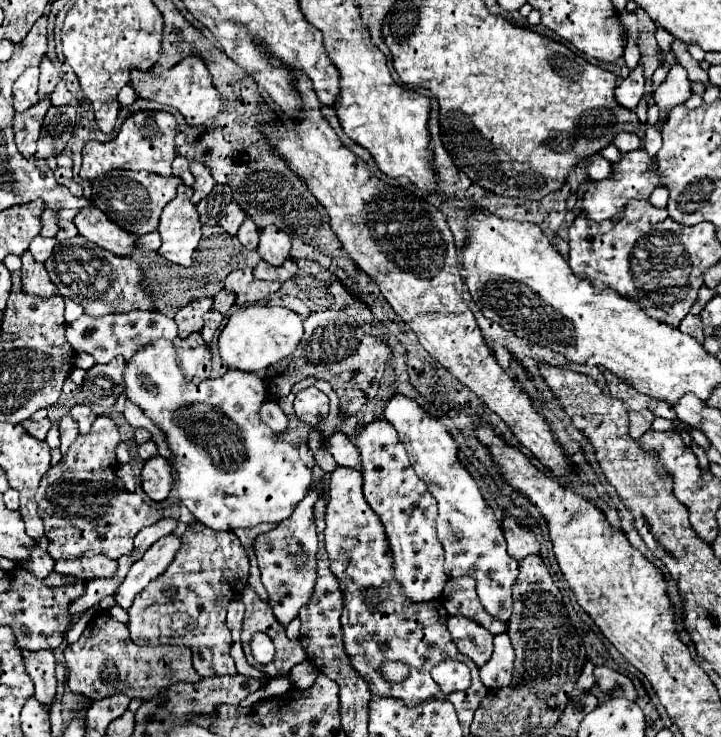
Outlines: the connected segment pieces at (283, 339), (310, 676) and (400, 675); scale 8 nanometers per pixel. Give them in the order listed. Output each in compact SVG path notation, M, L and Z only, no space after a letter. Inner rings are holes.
M250 305L244 309L236 309L226 327L218 337L220 357L230 369L240 371L262 371L280 359L292 355L304 337L304 319L300 313L286 307L268 307L268 305Z
M306 659L306 661L298 663L296 667L292 667L292 671L290 671L290 681L292 681L292 685L296 685L296 687L300 687L300 689L306 689L306 687L310 687L310 685L314 683L316 675L318 675L316 667L312 667L312 661Z
M386 663L382 667L382 675L384 675L384 679L398 683L408 675L408 667L404 663Z

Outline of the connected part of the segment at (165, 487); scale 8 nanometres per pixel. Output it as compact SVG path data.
M156 455L146 461L142 471L142 489L152 501L164 501L172 489L172 465Z

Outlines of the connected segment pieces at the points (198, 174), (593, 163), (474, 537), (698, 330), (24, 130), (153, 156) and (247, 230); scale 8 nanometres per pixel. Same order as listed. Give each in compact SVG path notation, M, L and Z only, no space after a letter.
M190 161L190 171L192 171L194 179L196 179L192 203L198 203L200 199L204 199L204 197L212 191L212 187L216 185L216 181L214 181L214 177L212 177L210 167L204 165L204 163L200 163L200 161Z
M594 155L592 159L586 161L586 171L588 175L594 179L594 181L600 181L600 179L612 179L614 177L614 169L612 169L612 163L600 155Z
M394 393L384 409L384 417L398 431L404 443L410 463L416 475L428 485L428 491L438 501L438 541L446 551L444 571L448 577L474 577L476 591L484 609L508 621L512 615L512 585L518 571L518 561L506 551L502 527L494 515L494 509L484 501L476 481L470 477L466 467L460 465L456 455L456 443L448 433L440 417L430 415L414 399Z
M688 313L688 315L682 319L682 323L680 323L678 329L680 329L682 333L688 333L690 337L694 337L698 343L704 341L704 335L702 335L702 321L700 321L698 315Z
M50 99L38 101L24 113L14 115L14 131L16 131L16 145L24 157L32 157L36 153L36 139L40 135L42 119L50 107Z
M134 111L130 113L116 139L108 143L100 141L88 141L82 151L82 167L80 177L84 179L96 179L110 169L132 169L132 171L150 171L158 175L172 175L172 161L176 157L174 137L176 137L176 119L168 111Z
M250 217L244 219L242 227L238 229L236 237L240 239L240 243L246 247L246 249L256 249L258 247L258 237L260 237L260 229L254 225L254 221Z

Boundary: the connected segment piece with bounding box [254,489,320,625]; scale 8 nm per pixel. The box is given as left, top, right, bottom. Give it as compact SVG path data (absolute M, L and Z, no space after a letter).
M310 489L308 495L298 503L296 511L280 521L272 531L260 533L254 539L254 553L258 557L258 567L262 573L262 583L268 591L268 603L280 619L280 623L288 625L300 611L302 605L306 605L312 599L312 591L316 585L316 549L318 543L312 543L316 539L314 527L314 505L318 499L318 489Z

